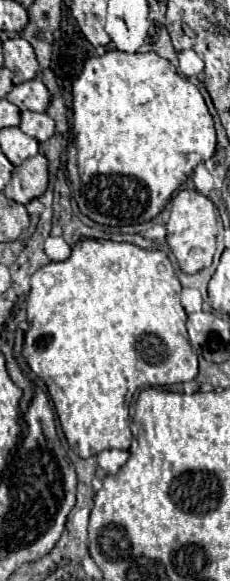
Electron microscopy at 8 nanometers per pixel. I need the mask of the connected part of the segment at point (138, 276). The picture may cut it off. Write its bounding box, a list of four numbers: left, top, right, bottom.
[23,239,198,457]

